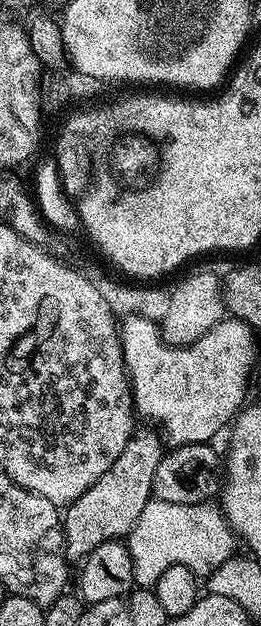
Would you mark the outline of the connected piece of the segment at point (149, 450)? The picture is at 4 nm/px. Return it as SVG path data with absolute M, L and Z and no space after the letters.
M138 429L133 437L127 440L127 448L119 452L119 460L79 496L63 514L65 531L64 555L66 559L84 560L92 550L104 542L115 542L124 539L132 532L143 508L153 498L153 481L155 468L167 452L166 443L156 429Z

